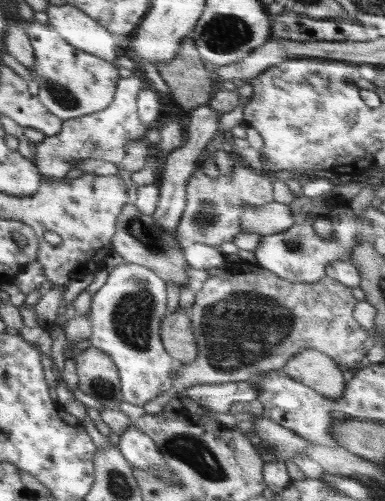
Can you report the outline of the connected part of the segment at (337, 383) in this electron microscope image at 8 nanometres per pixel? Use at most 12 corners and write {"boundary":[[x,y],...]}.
{"boundary":[[303,350],[280,369],[336,400],[345,389],[332,358]]}

